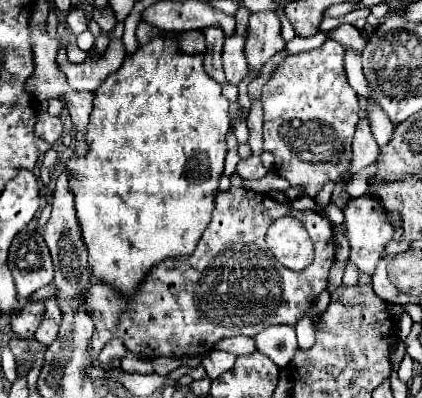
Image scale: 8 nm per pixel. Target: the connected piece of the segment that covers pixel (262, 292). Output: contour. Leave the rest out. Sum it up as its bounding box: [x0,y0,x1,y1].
[86,185,336,359]

